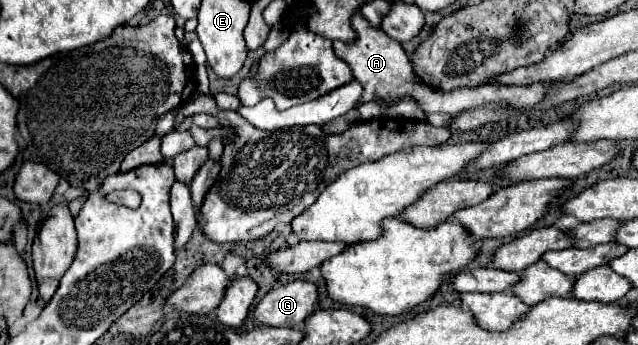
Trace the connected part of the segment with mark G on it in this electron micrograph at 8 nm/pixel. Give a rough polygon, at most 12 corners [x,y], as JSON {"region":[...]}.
{"region":[[276,285],[258,301],[254,323],[302,329],[316,287]]}

